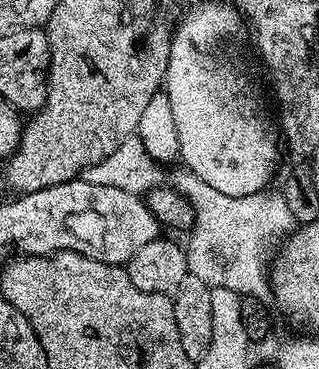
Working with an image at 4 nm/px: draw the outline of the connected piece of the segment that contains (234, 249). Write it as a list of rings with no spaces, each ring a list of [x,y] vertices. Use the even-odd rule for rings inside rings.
[[[133,135],[126,139],[126,143],[122,143],[122,147],[118,147],[118,151],[114,151],[114,155],[106,155],[102,163],[94,163],[82,177],[102,187],[122,187],[122,191],[133,191],[132,181],[149,181],[147,184],[152,187],[167,181],[171,188],[190,199],[196,212],[194,227],[186,244],[189,274],[202,279],[202,283],[212,289],[225,289],[241,297],[257,297],[259,301],[271,302],[270,254],[294,229],[290,207],[286,207],[283,192],[265,191],[241,197],[222,195],[222,191],[214,191],[210,183],[202,183],[202,179],[198,179],[198,175],[194,175],[187,167],[179,168],[164,178],[160,170],[163,168],[148,154],[146,147],[142,147],[140,136]]]

